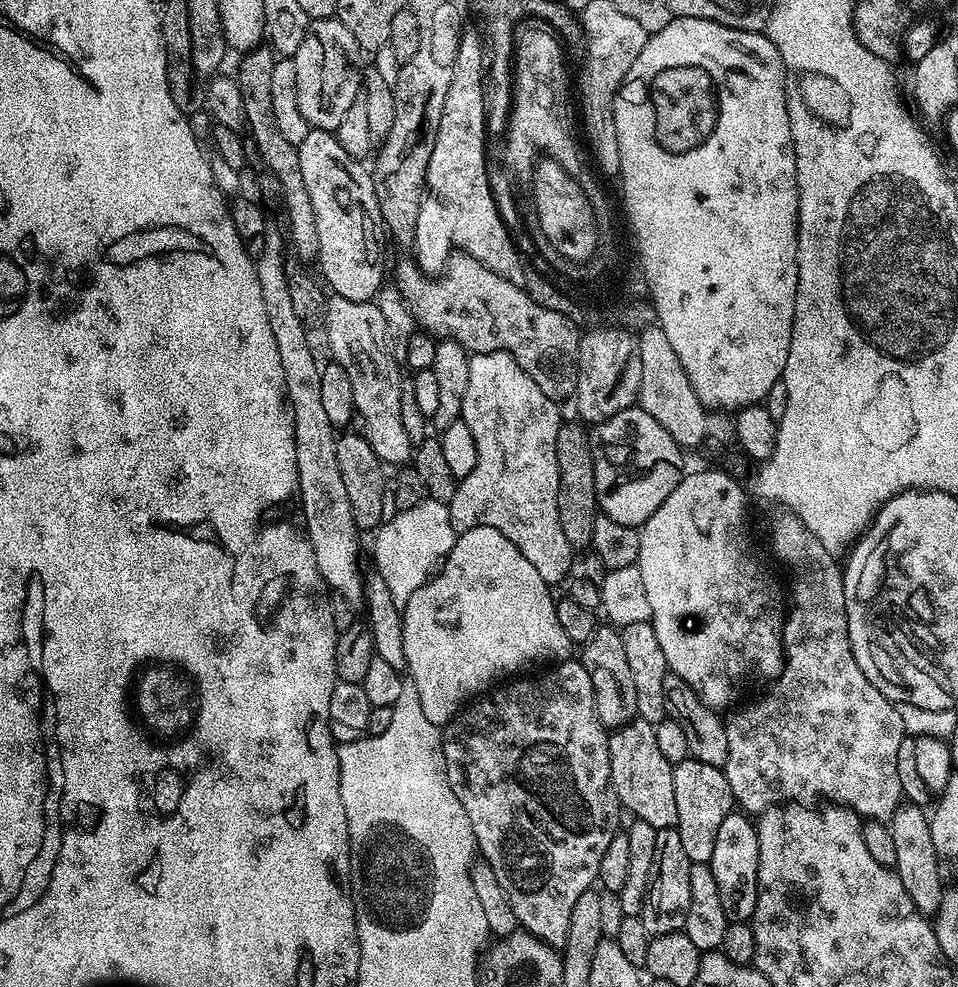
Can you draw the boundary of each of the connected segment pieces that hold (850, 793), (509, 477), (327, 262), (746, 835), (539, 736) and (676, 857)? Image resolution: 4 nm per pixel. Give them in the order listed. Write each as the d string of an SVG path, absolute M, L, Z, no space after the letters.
M780 510L780 513L772 520L772 552L792 571L792 596L790 592L790 607L787 609L784 618L784 668L774 680L771 681L768 693L761 700L745 706L741 712L736 712L732 717L727 717L724 729L726 730L726 762L724 763L724 777L730 782L732 799L745 813L759 814L768 808L783 806L793 802L820 802L837 805L841 808L848 808L864 820L891 821L892 815L902 803L904 791L898 782L898 746L906 738L902 726L902 714L899 707L888 697L880 693L862 674L862 666L854 658L854 650L850 646L850 634L848 633L848 619L846 618L846 590L844 589L844 573L841 561L810 534L802 522L793 512Z
M509 352L475 353L470 359L470 382L466 382L460 419L470 426L470 434L474 434L478 462L474 470L470 470L470 474L457 483L454 498L447 504L450 522L457 533L474 526L490 526L506 534L506 538L510 538L510 542L522 550L522 555L550 586L556 586L559 580L569 579L568 571L572 568L574 556L570 542L566 542L566 534L562 534L562 522L558 522L560 471L556 443L562 423L560 408L557 401L546 398L546 394L538 390L538 382L534 382L534 378L530 378L530 374L526 374L518 362L514 362Z
M313 128L308 131L306 138L302 138L302 142L298 145L298 162L302 162L302 178L306 182L306 191L310 194L310 203L314 205L314 218L318 218L318 265L320 264L319 275L322 277L323 283L327 285L335 295L342 298L350 298L350 302L362 302L363 300L371 301L376 293L380 291L384 280L384 236L386 237L386 225L384 217L380 215L380 203L376 197L376 181L373 180L371 171L359 160L355 160L350 154L346 154L346 150L342 150L342 142L338 142L335 131L324 131L322 129Z
M734 810L723 820L722 827L718 829L718 839L714 841L711 865L714 879L718 882L718 894L722 898L722 910L726 910L728 921L751 921L758 902L758 834L755 823L743 811Z
M576 658L559 661L548 671L552 670L553 672L548 672L537 680L516 678L493 687L487 694L471 701L456 719L443 729L442 735L450 786L454 786L454 794L458 794L458 802L462 802L462 810L466 810L466 818L470 818L476 847L483 863L492 867L494 878L498 878L498 886L506 890L506 898L510 902L510 907L514 909L517 925L531 936L538 937L542 943L560 950L563 949L566 934L570 930L570 914L574 911L574 902L578 902L579 896L597 883L602 866L602 854L606 854L606 846L610 846L610 842L618 834L616 828L618 801L616 795L612 793L610 778L610 750L608 749L610 732L598 718L598 710L594 702L594 682L590 682L590 674Z
M674 828L656 829L654 838L654 862L650 866L648 889L644 895L644 905L640 911L642 926L646 926L649 937L681 931L690 910L690 870L692 864L686 858L682 838Z

